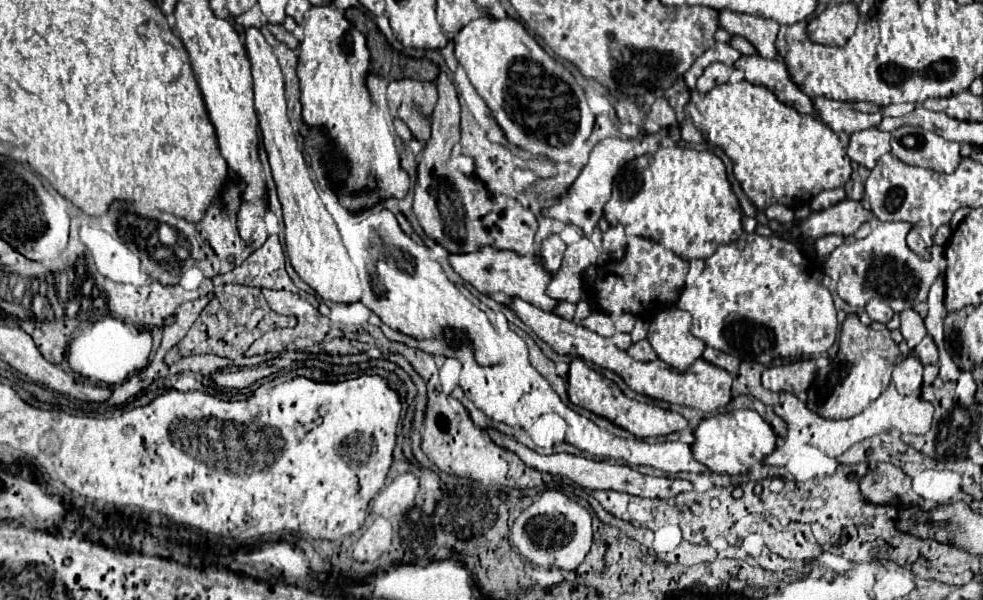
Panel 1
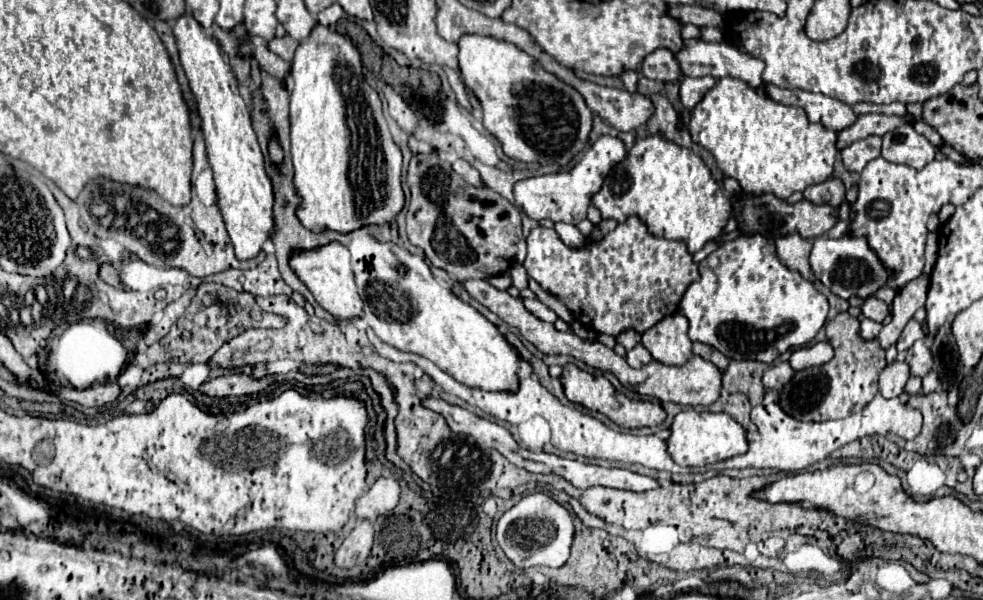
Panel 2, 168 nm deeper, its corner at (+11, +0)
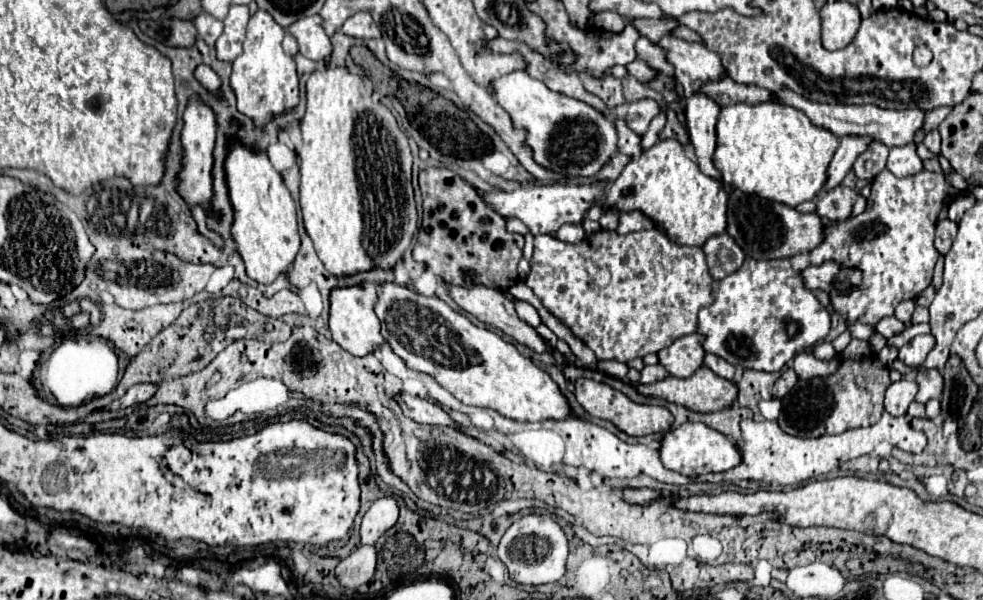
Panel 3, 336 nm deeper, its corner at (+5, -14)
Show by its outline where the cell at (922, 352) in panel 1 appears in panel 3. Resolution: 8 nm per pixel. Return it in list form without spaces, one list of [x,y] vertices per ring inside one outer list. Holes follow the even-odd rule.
[[[920,370],[916,374],[916,382],[920,388],[916,394],[916,402],[926,404],[932,398],[940,398],[942,388],[944,388],[944,380],[938,370]]]

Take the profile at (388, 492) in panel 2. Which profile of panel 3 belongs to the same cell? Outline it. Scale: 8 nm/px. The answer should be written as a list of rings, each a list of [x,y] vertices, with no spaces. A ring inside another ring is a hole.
[[[392,496],[376,500],[370,510],[362,518],[360,540],[362,544],[376,544],[376,540],[396,524],[398,520],[398,504]]]

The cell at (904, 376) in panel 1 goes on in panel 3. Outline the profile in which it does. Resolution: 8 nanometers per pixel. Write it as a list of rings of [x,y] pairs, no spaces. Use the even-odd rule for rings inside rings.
[[[900,380],[890,384],[890,388],[886,390],[886,400],[884,400],[884,408],[886,412],[890,412],[892,416],[904,416],[908,412],[910,402],[914,402],[914,396],[918,392],[918,384],[912,380]]]

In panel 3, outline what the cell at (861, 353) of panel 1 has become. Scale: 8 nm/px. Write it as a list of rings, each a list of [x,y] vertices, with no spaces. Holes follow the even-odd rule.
[[[870,356],[868,360],[856,362],[856,360],[842,360],[838,372],[830,374],[828,378],[812,378],[804,382],[804,392],[802,392],[802,380],[794,386],[794,390],[782,398],[782,412],[778,416],[778,424],[786,434],[800,436],[800,438],[818,438],[822,434],[842,434],[852,428],[860,426],[872,426],[880,420],[884,412],[884,392],[890,386],[888,378],[888,368],[880,364],[878,358]]]

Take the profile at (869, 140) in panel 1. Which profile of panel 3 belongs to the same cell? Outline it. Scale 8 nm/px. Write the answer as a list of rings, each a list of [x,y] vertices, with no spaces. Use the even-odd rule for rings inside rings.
[[[870,142],[868,148],[854,162],[856,176],[862,178],[862,180],[872,180],[874,176],[878,176],[886,166],[888,150],[890,150],[888,146],[882,146],[878,142]]]

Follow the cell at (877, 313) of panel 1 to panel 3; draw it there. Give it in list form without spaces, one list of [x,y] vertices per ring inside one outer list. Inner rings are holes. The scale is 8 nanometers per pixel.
[[[888,316],[888,318],[884,318],[884,320],[880,320],[878,324],[876,324],[876,332],[880,332],[884,338],[892,338],[894,334],[900,334],[900,332],[904,332],[904,324],[898,320],[898,318],[894,318],[894,316]]]

